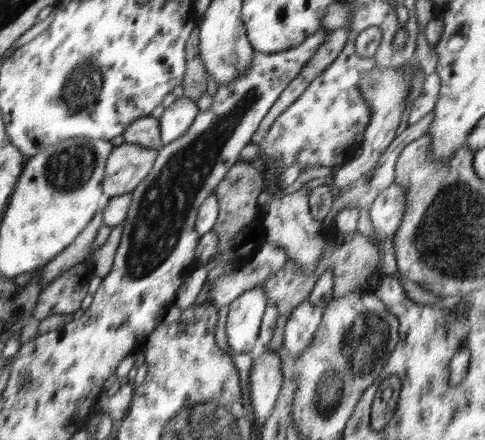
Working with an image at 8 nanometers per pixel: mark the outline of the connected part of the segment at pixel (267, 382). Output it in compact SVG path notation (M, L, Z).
M273 351L261 352L252 358L249 370L249 400L251 413L259 424L263 424L279 398L285 380L286 367L281 354Z

